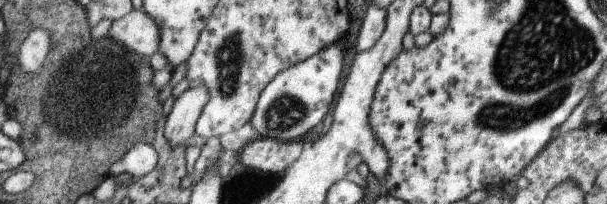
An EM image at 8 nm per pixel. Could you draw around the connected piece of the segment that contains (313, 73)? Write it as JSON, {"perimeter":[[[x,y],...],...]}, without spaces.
{"perimeter":[[[334,43],[300,63],[290,64],[288,68],[276,75],[260,93],[251,118],[250,124],[258,131],[260,138],[288,142],[294,141],[312,130],[330,110],[330,104],[332,104],[334,94],[336,94],[338,84],[340,84],[342,68],[344,68],[344,50],[338,43]]]}

